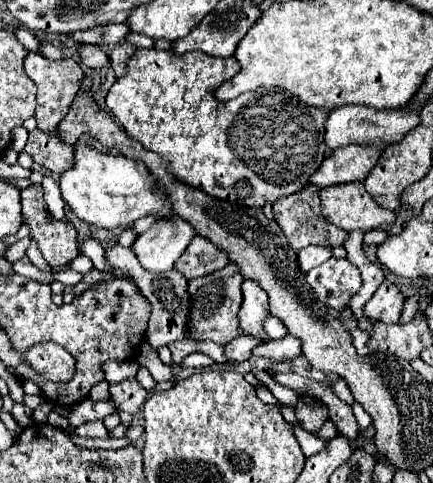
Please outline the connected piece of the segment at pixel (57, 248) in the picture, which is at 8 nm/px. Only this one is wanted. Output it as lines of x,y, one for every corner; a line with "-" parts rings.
40,184
31,185
21,190
22,220
30,228
30,238
38,244
38,250
42,252
44,260
48,262
50,268
64,268
68,266
76,256
78,256
78,230
72,222
68,220
56,220
48,212
48,206
44,202
44,190

